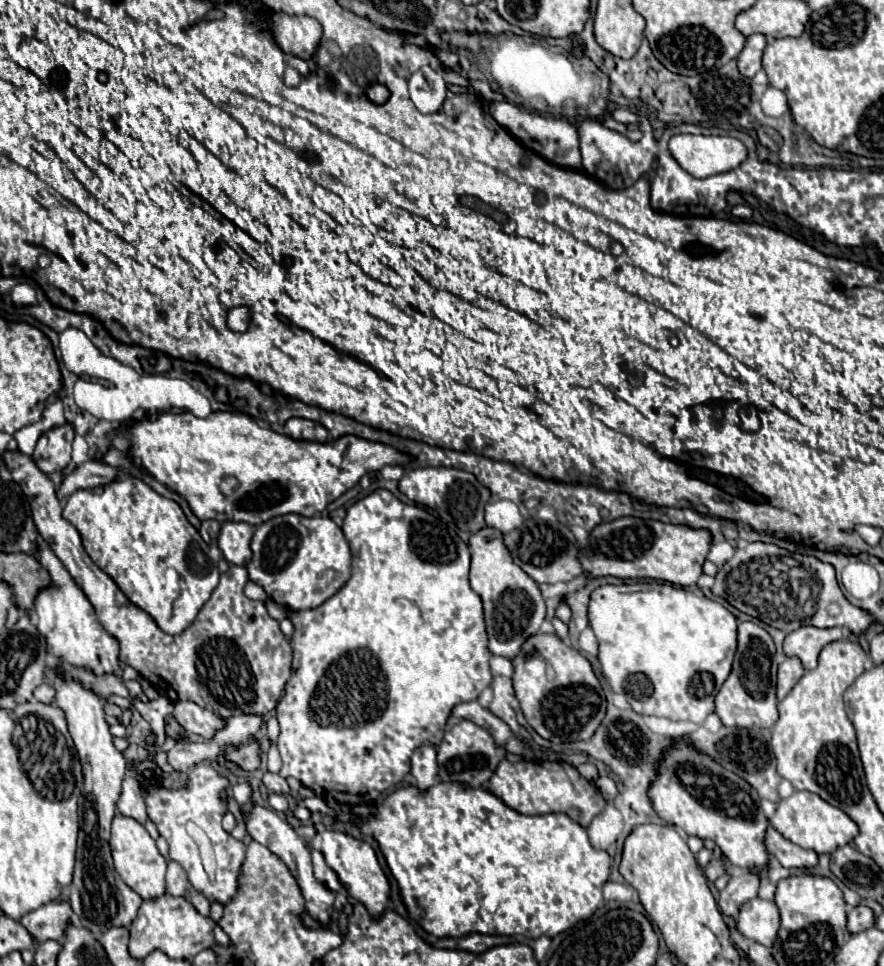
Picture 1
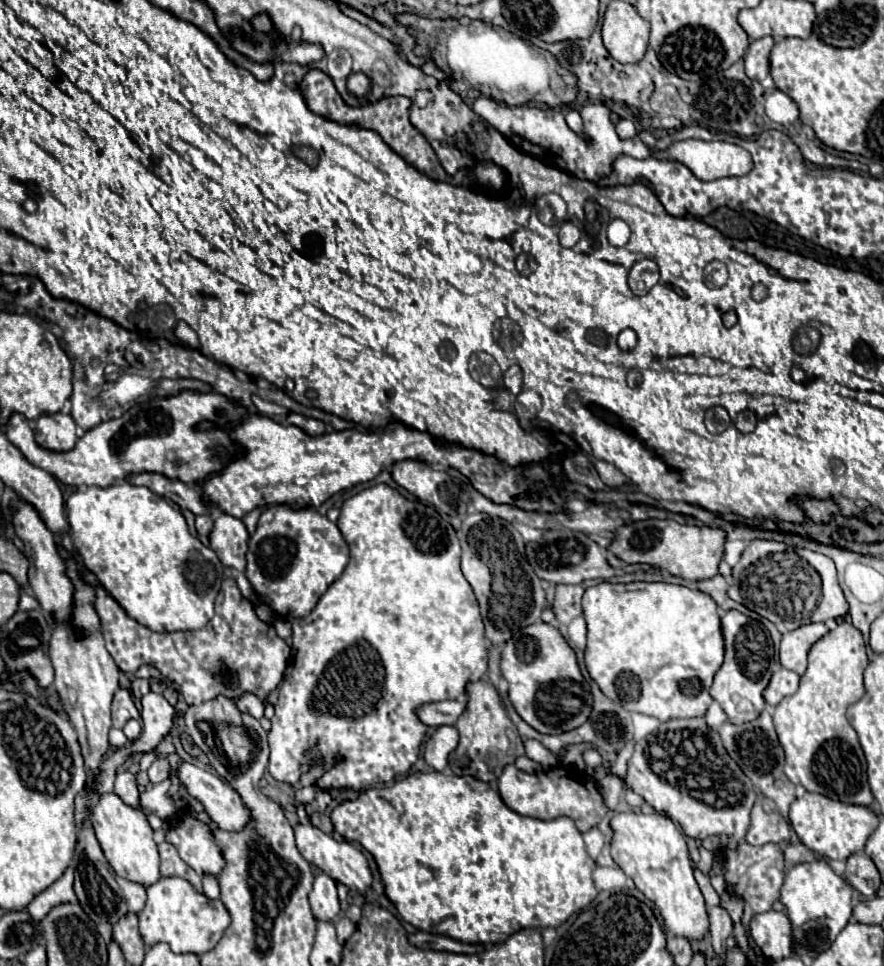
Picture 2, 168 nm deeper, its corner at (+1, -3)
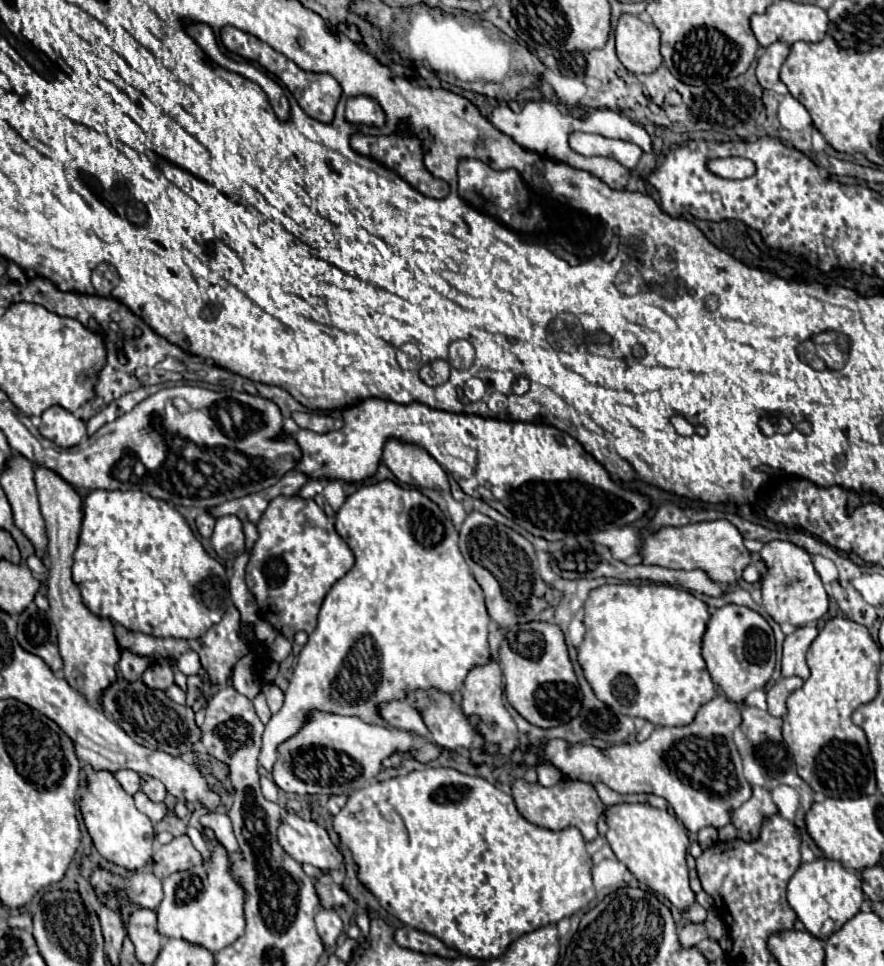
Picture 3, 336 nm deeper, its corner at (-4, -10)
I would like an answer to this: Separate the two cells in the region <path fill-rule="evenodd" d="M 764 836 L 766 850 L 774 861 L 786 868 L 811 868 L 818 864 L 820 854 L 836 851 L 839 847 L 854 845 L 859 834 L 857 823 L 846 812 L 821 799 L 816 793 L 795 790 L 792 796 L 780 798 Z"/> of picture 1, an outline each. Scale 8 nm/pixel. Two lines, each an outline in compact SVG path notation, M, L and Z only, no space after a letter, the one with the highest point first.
M795 790L792 796L780 798L777 804L774 817L769 822L771 827L775 827L785 839L800 845L803 849L813 849L817 855L831 856L839 847L854 845L854 840L859 834L857 823L846 812L830 805L816 793Z
M771 825L767 827L764 845L766 850L773 855L774 861L786 868L811 868L819 861L819 856L813 849L803 849L800 845L792 843Z

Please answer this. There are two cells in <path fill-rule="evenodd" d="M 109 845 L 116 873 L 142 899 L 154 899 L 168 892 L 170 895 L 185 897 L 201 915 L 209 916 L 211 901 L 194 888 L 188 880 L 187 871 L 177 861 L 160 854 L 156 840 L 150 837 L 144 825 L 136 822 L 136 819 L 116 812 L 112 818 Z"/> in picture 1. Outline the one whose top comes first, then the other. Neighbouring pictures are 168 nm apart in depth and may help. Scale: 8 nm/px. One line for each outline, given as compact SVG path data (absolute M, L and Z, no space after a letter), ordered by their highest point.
M116 812L112 818L109 845L116 873L142 899L154 899L167 893L165 876L168 859L160 854L156 840L150 837L143 824Z
M167 860L165 883L166 891L170 895L185 897L201 915L209 916L211 901L194 888L188 880L187 871L177 861Z

